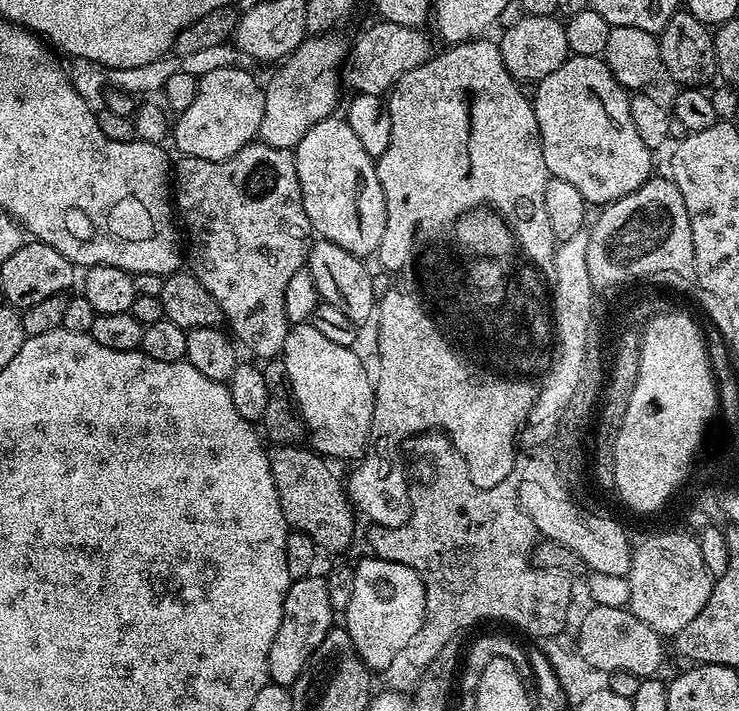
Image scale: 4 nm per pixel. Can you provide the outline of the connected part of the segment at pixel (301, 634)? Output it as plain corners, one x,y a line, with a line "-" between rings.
313,574
293,580
288,588
286,602
282,610
282,626
278,626
278,634
274,638
274,646
270,646
268,659
268,679
273,684
291,686
300,677
300,671
308,664
314,650
326,638
326,634
334,626
334,609
330,602
327,579

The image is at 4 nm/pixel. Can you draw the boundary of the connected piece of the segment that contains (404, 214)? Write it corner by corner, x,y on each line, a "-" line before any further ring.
489,38
468,40
465,44
453,44
445,47
445,52
437,51
430,60
417,69
410,70
404,77
387,93
388,109
390,110
390,146
386,146
386,154
382,154
376,160
376,173
378,182
382,186
382,194
386,202
386,234
382,234
384,245
384,262
387,273
400,274
400,264
408,261
410,255
410,242
418,234
418,230
427,228
440,228
441,222
447,222
450,216
458,218
465,212
474,208
487,206
500,213
508,222
508,227
516,236
516,243
529,264
540,270
551,269
556,253
557,240
554,238
554,230
550,230
550,217
546,214
546,186
550,179
546,158
542,158
542,142
538,130
538,118
532,109
531,99
526,95
521,85
506,70
502,62
500,45
495,39

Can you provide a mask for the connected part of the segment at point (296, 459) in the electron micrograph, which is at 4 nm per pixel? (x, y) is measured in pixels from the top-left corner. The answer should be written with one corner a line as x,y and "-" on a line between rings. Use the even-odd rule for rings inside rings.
282,444
270,452
274,486
278,490
278,502
289,529
306,534
316,543
317,549
328,552
344,552
352,544
356,532
357,513
348,498
343,479
332,473
333,465
311,447

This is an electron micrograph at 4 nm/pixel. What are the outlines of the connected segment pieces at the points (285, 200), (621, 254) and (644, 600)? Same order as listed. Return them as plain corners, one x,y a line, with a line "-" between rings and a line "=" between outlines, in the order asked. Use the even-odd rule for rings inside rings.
253,142
247,144
242,150
238,150
238,154
234,154
230,158
219,160
218,162
199,160
193,156
180,156
177,161
177,164
176,161
174,164
174,208
178,213
179,219
182,221
182,228
186,233
187,243
188,240
192,243
191,271
200,279
202,286
206,286
206,290
210,290
214,302
218,302
220,313
226,324
228,320
229,325
227,324
227,327
230,329
231,335
241,345
244,343
256,356
264,356
263,358
279,357
283,353
284,343
288,337
290,327
286,318
286,298
284,297
286,294
286,282
290,282
290,277
293,274
298,274
298,270
307,265
308,250
314,240
312,223
310,222
310,218
306,218
306,210
302,202
302,190
298,182
295,155
286,148
270,146
263,142
=
653,175
638,190
618,198
613,204
605,204
599,209
600,217
593,219
588,233
588,246
586,252
586,266
590,266
590,278
593,285
601,289
623,289
625,286
636,286
639,280
653,280
656,284
665,284
668,288
696,288
696,263
694,262
694,238
690,230
690,214
686,214
686,202
682,202
682,194
678,186
667,175
=
660,532
657,536
648,536
641,544
637,543
632,550
632,565
628,571
628,585
630,586
630,598
628,608
646,626
650,626
665,638
675,637
682,631
706,606
706,602
712,593
714,578
706,570
706,562
702,562
702,550
700,541
695,535
687,536
684,532

